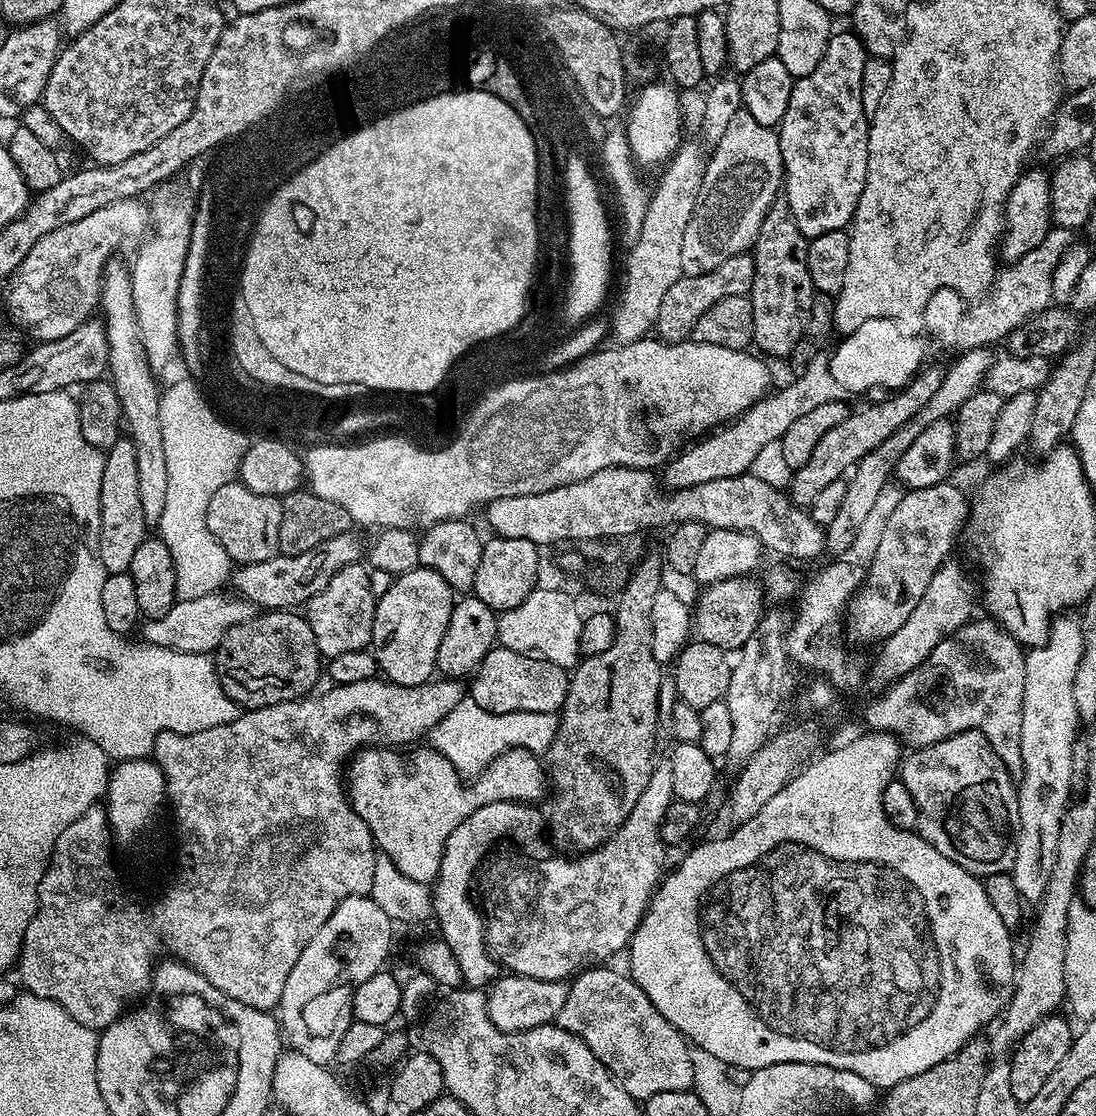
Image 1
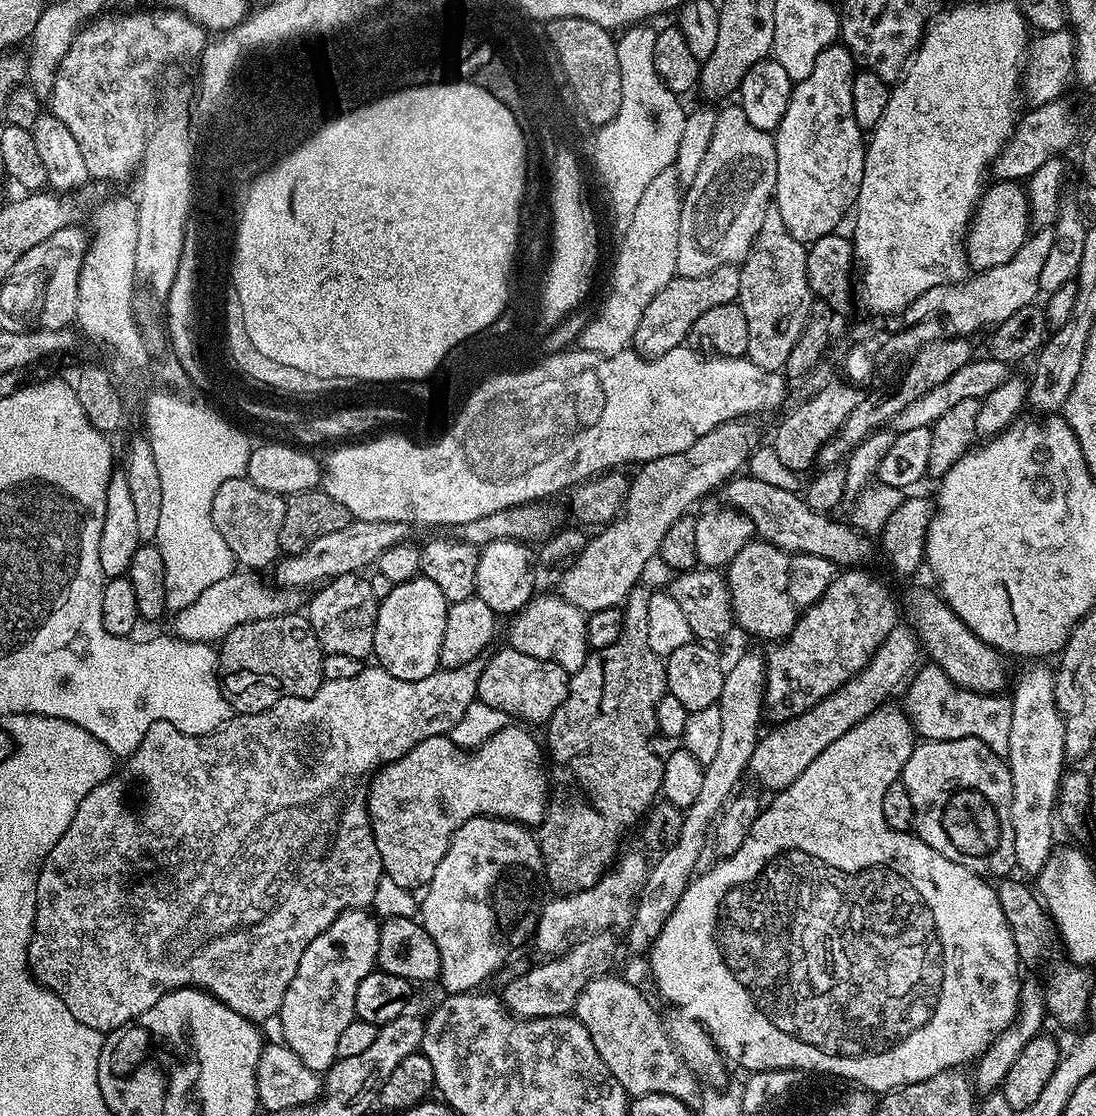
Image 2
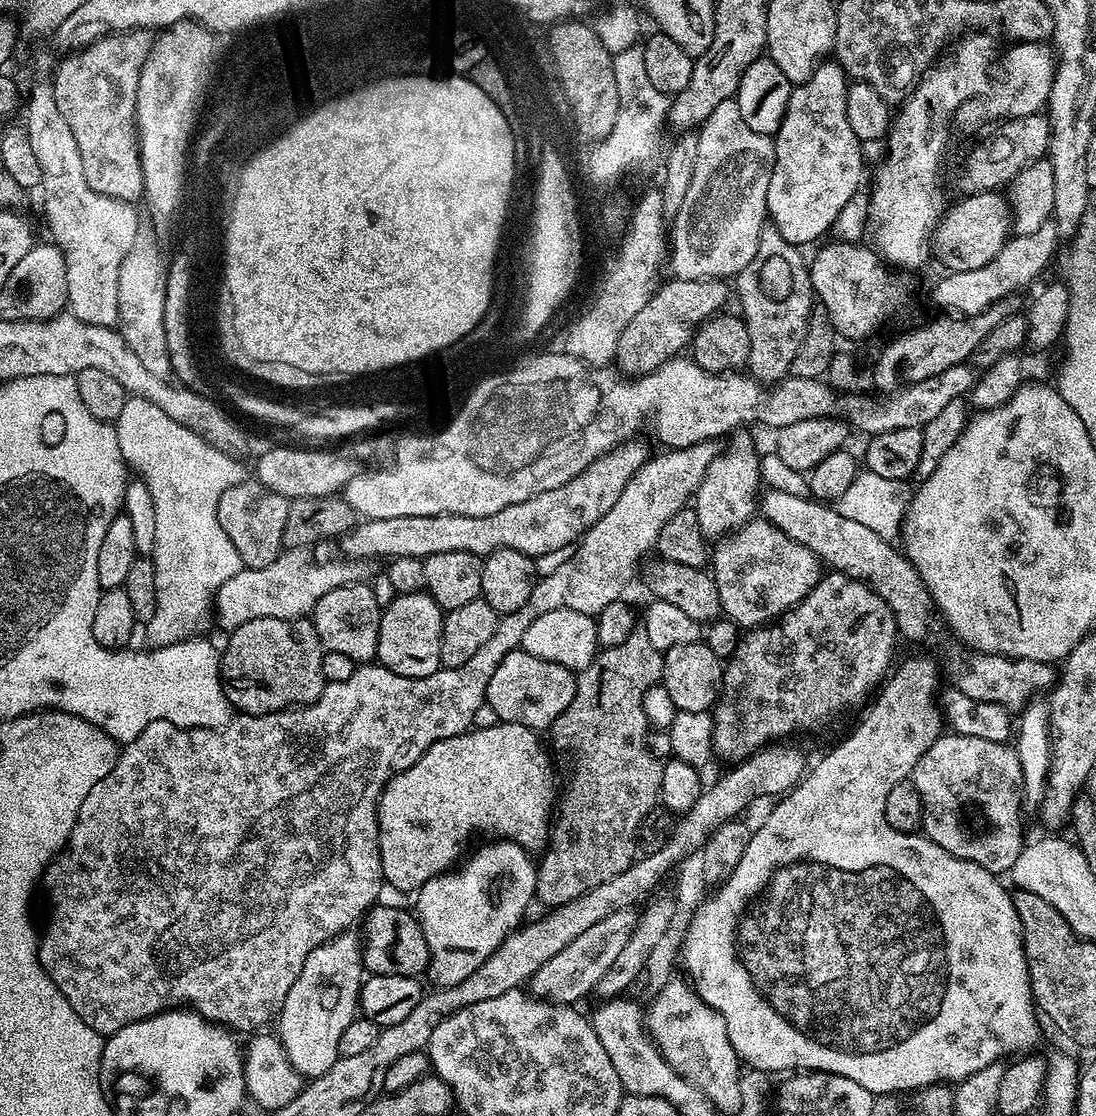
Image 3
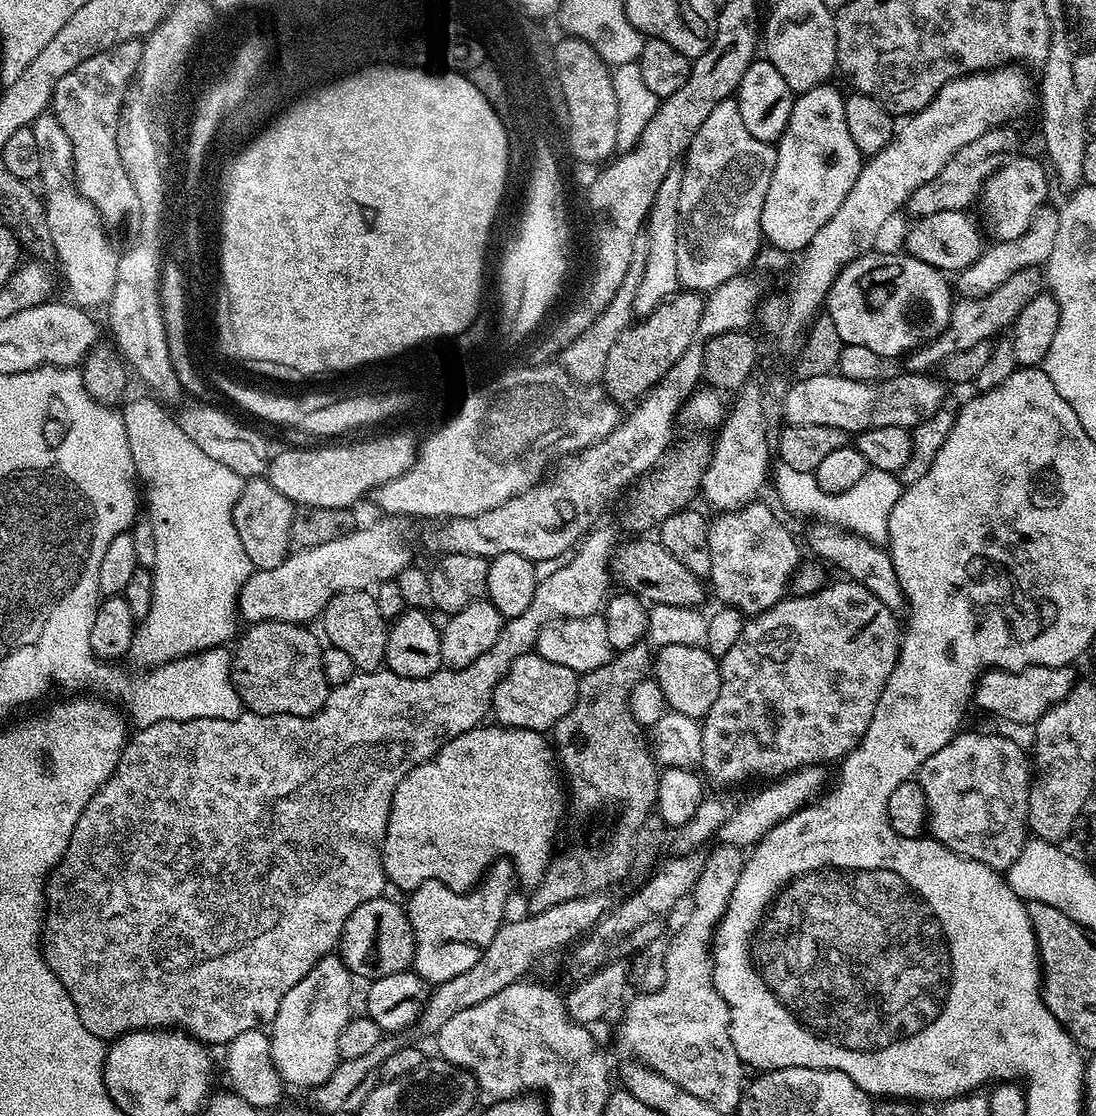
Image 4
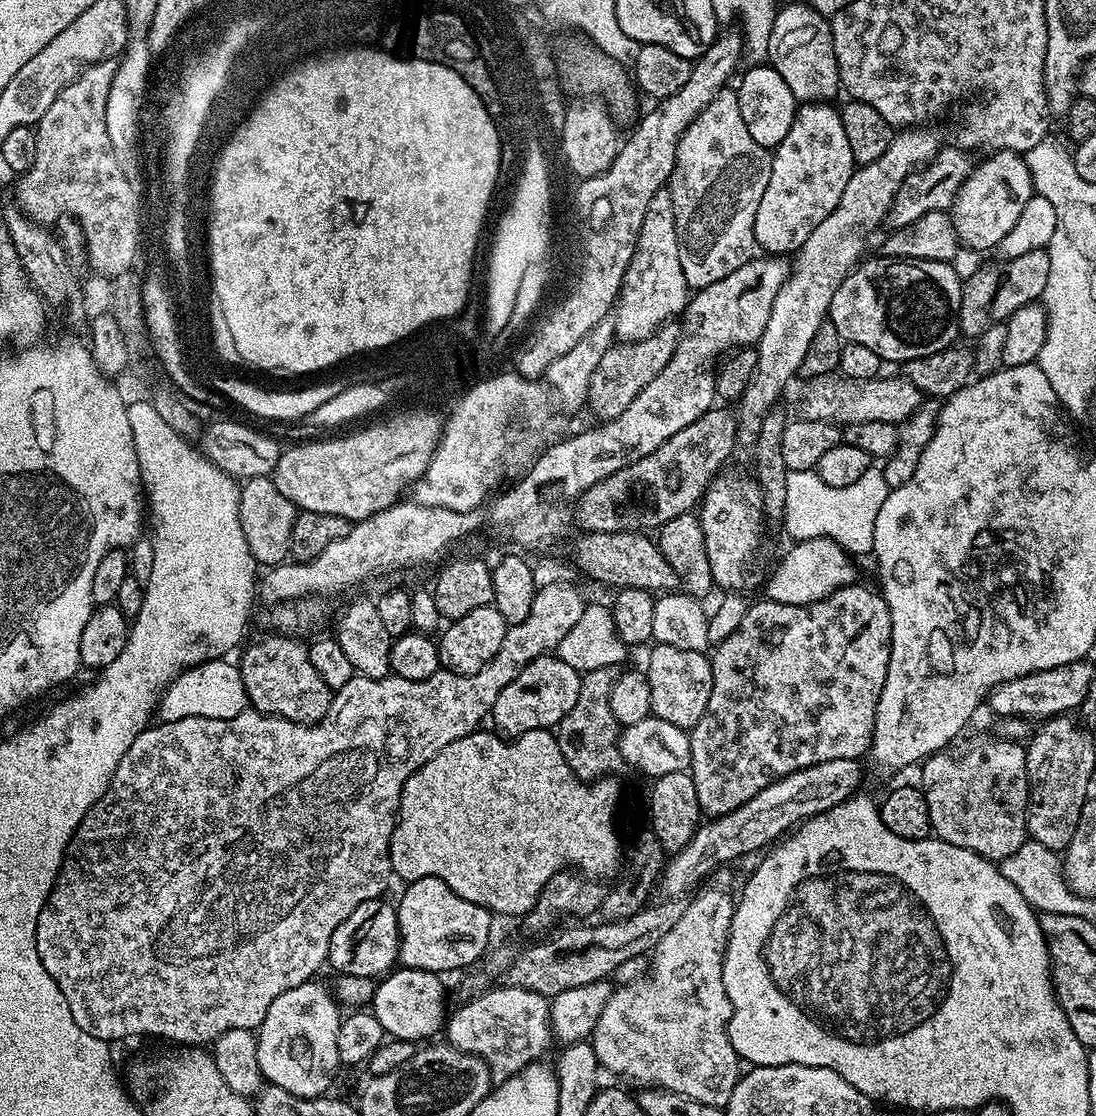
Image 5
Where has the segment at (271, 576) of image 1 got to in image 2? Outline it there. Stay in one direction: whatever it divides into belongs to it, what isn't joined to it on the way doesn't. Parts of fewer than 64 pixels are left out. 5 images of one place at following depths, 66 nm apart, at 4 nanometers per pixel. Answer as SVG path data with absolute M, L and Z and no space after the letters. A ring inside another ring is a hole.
M353 519L352 523L342 526L342 530L334 530L334 534L325 534L318 538L318 542L314 542L300 556L284 556L275 565L275 583L281 588L315 589L334 576L351 572L363 573L368 570L364 568L371 569L376 559L386 554L386 550L390 550L390 546L409 543L413 539L412 532L413 525L406 522L370 522Z

